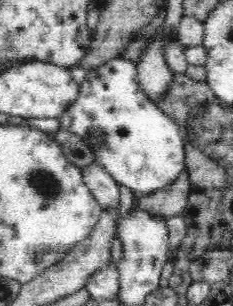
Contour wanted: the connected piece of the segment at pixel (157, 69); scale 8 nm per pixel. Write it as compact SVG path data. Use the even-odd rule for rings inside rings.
M164 32L158 37L156 44L147 50L141 63L137 66L141 87L148 93L152 101L155 101L156 96L165 92L172 75L170 70L166 69L166 63L162 59L161 42L168 42Z

